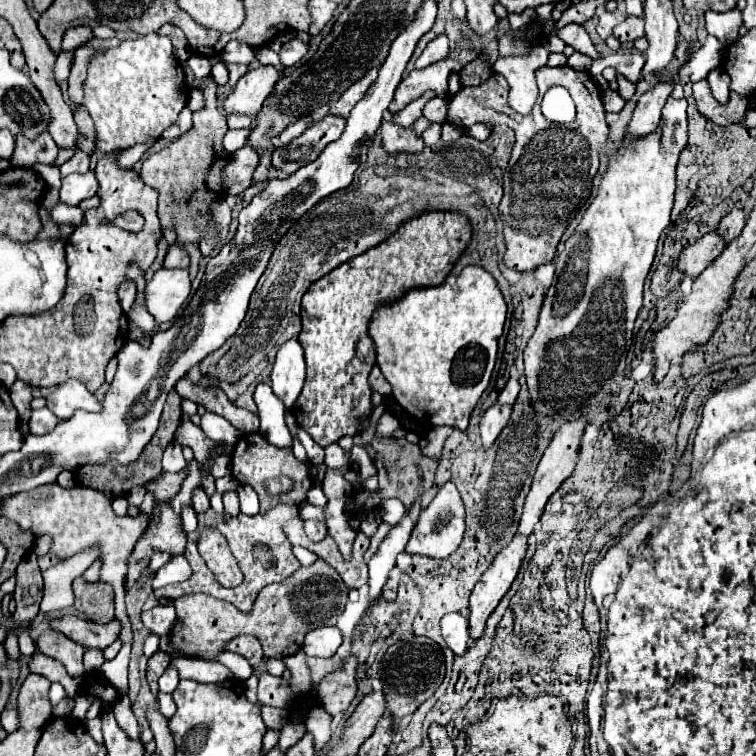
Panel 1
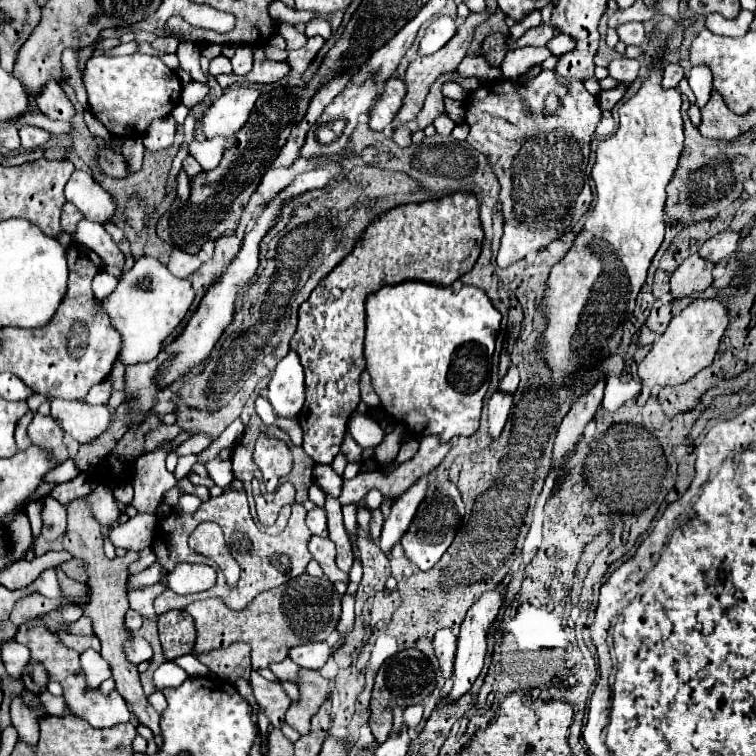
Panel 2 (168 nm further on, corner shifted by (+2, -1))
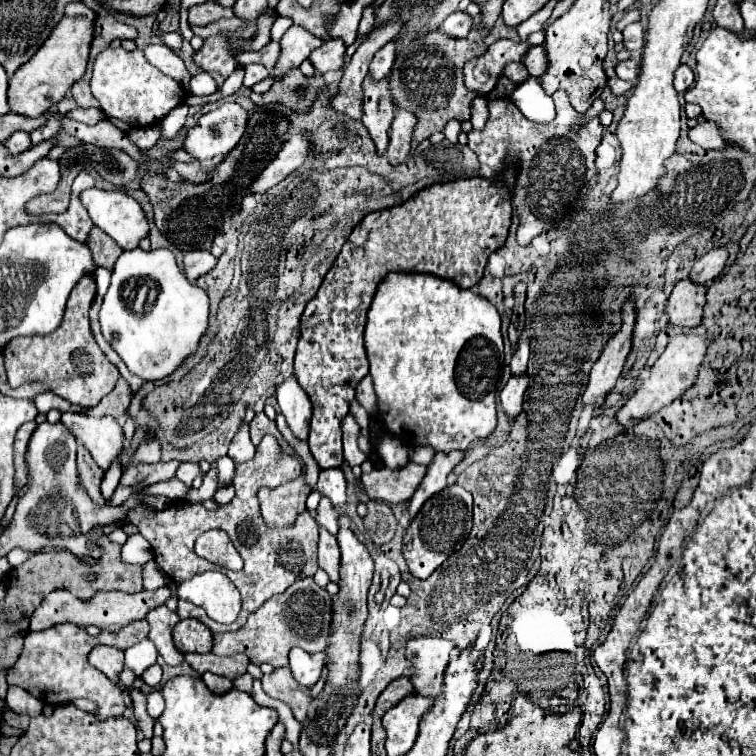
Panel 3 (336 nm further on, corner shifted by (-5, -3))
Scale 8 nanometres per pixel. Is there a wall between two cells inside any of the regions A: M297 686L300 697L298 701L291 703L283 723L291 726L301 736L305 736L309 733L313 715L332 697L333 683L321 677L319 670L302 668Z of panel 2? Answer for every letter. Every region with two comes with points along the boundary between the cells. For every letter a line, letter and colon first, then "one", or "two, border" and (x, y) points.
A: one

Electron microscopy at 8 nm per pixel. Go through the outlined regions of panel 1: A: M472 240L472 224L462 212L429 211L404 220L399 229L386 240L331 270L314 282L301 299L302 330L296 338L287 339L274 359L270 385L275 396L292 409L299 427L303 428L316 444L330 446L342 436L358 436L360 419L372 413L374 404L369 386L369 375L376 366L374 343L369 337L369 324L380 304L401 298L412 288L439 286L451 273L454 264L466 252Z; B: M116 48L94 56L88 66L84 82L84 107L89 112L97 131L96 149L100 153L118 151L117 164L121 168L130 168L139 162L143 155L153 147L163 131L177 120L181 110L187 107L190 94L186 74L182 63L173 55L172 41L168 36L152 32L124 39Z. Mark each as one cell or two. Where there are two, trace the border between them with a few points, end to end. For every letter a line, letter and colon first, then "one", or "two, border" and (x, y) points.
A: two, border (297, 337), (296, 339), (303, 350), (305, 379), (300, 393), (291, 406), (292, 408)
B: two, border (155, 141), (151, 137), (143, 143), (135, 143), (118, 152)

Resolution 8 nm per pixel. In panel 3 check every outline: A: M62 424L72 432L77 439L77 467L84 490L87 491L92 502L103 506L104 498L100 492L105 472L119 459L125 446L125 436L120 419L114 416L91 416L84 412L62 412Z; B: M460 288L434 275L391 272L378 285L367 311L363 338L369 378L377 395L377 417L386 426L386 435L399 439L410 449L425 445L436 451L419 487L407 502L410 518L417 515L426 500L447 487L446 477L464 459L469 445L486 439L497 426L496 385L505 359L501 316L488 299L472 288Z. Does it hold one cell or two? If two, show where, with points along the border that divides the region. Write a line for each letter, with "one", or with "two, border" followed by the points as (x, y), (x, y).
A: two, border (78, 443), (85, 448), (94, 462), (104, 472)
B: two, border (465, 450), (455, 449), (448, 452), (436, 452)

